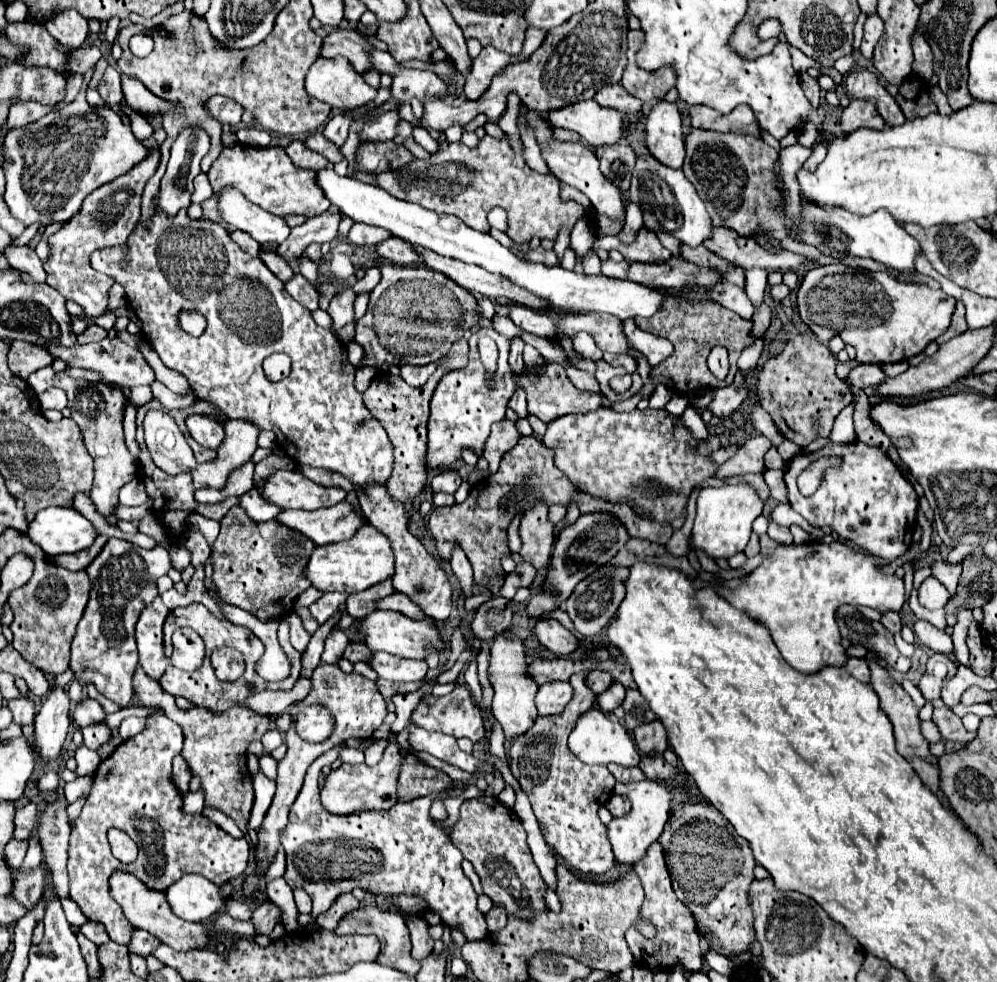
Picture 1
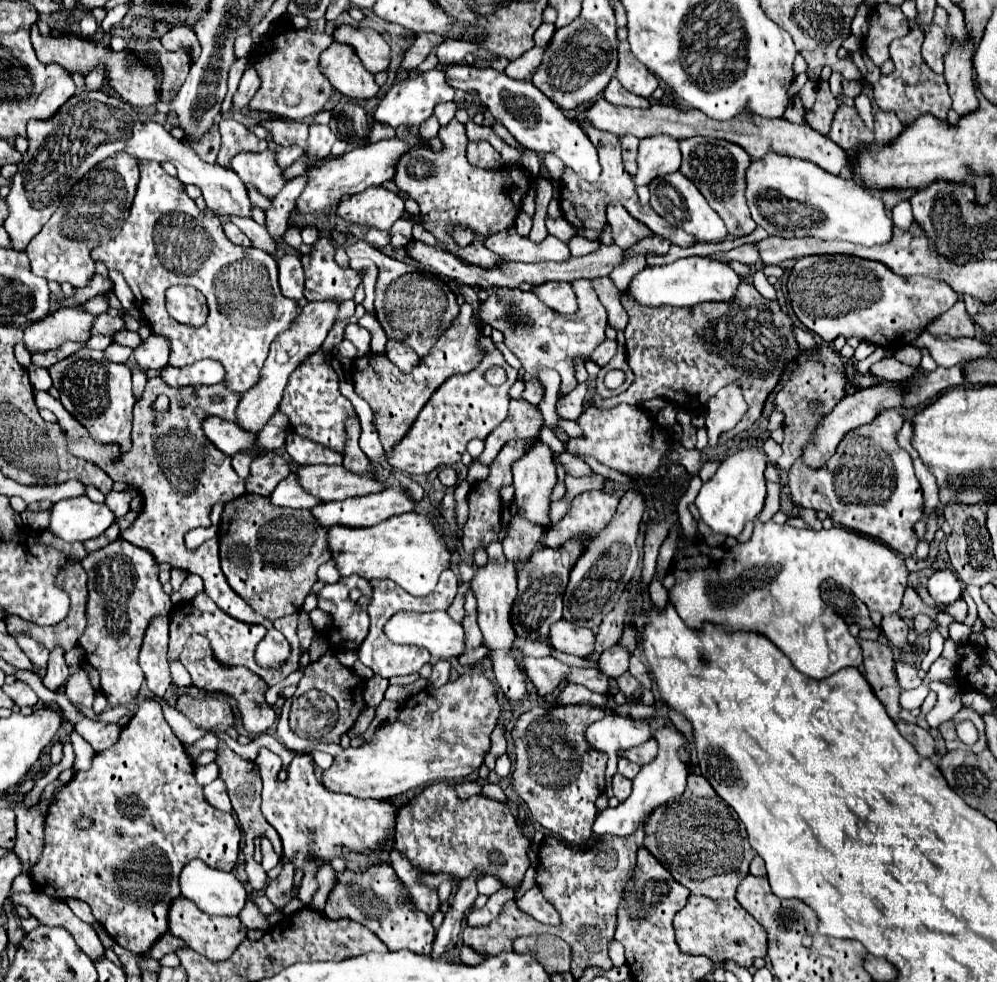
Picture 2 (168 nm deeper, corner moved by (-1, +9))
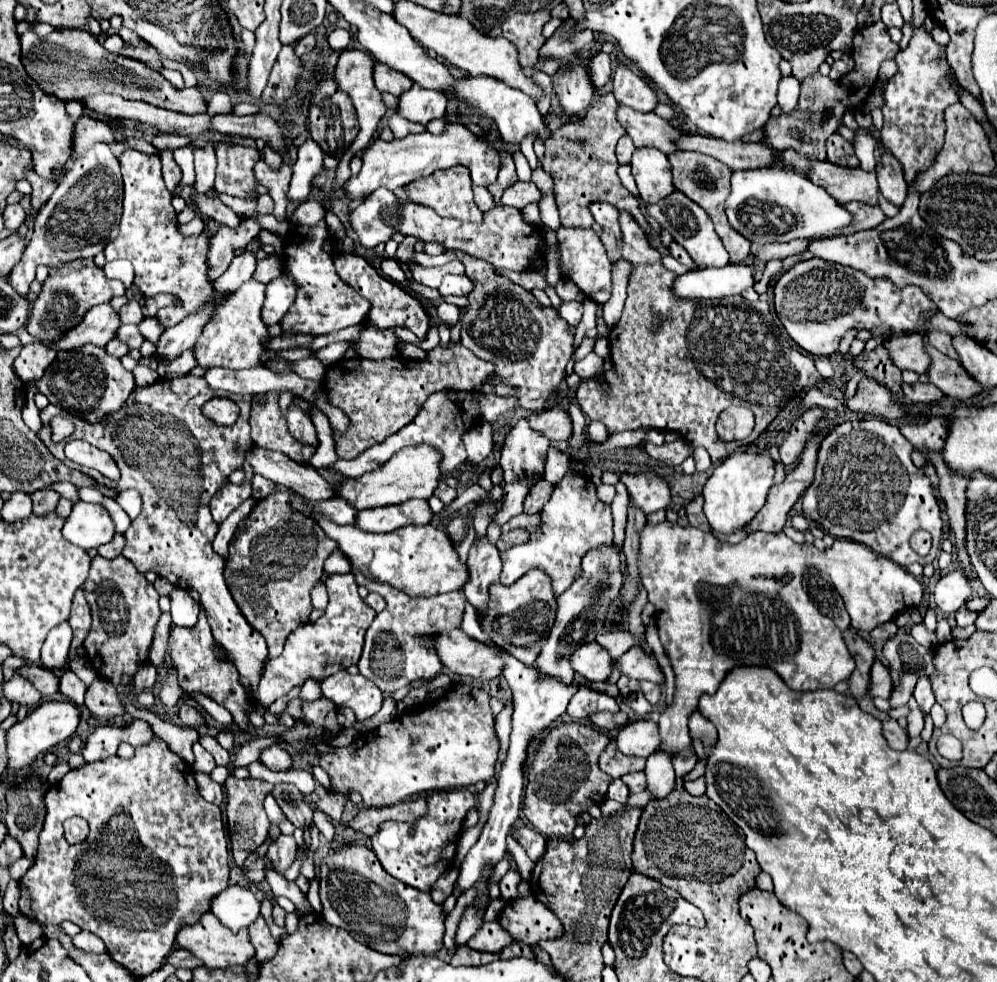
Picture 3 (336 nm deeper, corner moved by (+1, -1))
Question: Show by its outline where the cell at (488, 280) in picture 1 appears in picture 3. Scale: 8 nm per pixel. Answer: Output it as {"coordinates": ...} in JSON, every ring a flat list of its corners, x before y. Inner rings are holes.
{"coordinates":[[563,301,557,311,559,311,559,315,561,315,569,325,573,325,573,327,575,327,575,325,581,321,581,317,583,317,583,305,577,303,577,301]]}

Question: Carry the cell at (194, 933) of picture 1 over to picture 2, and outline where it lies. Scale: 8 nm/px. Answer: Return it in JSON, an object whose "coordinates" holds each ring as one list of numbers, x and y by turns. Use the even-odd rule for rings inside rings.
{"coordinates":[[179,897,179,899,173,901,173,905,169,909,169,933,183,939,187,943,187,947,201,953,203,957,207,957,211,961,225,961,239,947,241,939,245,939,247,927,239,921,239,917,229,917,229,919,215,917,215,915,209,915,209,913,201,911,189,899]]}

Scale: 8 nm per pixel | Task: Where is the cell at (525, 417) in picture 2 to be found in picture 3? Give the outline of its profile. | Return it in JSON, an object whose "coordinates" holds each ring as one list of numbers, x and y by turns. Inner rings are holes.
{"coordinates":[[553,407,543,413,527,413,525,417,535,431,543,433,543,437,553,443,565,441,571,435,571,419,563,407]]}

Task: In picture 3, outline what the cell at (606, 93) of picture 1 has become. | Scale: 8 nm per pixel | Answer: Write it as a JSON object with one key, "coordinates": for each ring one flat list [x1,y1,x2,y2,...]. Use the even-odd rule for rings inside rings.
{"coordinates":[[619,103,619,123,625,127,627,135,637,147,657,147,665,155,675,151,673,139,679,135,679,129,671,127,669,121,657,117,655,113,639,113]]}

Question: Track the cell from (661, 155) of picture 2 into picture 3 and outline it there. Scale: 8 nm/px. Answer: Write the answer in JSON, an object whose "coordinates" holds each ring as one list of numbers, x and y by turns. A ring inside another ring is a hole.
{"coordinates":[[637,149,633,153,631,167,641,201,657,203,675,191,669,159,665,153,659,153,659,149]]}

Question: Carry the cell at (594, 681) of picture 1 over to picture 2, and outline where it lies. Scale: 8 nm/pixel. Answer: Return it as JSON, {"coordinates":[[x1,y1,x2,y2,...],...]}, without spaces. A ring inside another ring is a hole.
{"coordinates":[[613,645,601,653,599,667,605,675,619,677,629,669,629,659,631,659,631,651,627,651,621,645]]}

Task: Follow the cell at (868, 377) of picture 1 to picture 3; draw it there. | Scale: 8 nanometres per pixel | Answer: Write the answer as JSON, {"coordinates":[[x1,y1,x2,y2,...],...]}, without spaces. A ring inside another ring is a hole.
{"coordinates":[[901,381,901,389,903,389,903,395,909,403,931,403,931,401,937,401,943,397,943,393,935,387,935,385,929,385,929,383,905,383]]}

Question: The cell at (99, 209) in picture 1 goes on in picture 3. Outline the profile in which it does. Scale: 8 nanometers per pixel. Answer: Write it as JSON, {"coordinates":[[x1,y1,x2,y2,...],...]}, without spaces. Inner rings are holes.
{"coordinates":[[95,145,87,153,83,153,79,159,67,163,67,173,65,173,63,181,59,181,51,199,39,209,39,215,35,219,35,233,23,253,23,259,13,267,13,271,9,275,11,285,19,293,27,295,31,283,35,281,35,269,39,265,59,269,59,265,67,265,67,261,95,257,97,253,103,251,103,247,115,235,119,235,121,213,123,213,123,177,121,177,121,169,119,169,119,159,111,153,111,149,107,145]]}

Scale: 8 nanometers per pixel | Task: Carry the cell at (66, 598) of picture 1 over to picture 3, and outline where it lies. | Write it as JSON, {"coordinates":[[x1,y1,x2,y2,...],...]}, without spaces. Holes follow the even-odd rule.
{"coordinates":[[77,589,75,597,73,597,69,625,73,629,73,649,77,649,83,645,83,639,91,627,91,613,89,613,89,605,83,597,83,589]]}

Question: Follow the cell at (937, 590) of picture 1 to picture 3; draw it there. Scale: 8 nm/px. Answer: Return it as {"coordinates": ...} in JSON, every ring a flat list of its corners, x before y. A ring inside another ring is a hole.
{"coordinates":[[955,569,939,579,939,583,935,585,933,599,943,613,955,613,963,607,963,603,971,597,971,593,973,591,967,573,963,573,963,569]]}

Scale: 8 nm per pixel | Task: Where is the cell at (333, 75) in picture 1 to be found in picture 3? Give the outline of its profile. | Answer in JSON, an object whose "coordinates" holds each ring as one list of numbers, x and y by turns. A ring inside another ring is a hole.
{"coordinates":[[345,49,341,55,339,55,339,61,335,65,335,83,339,85,339,89,343,89,351,101,353,101,353,107,357,109,357,117,359,117,359,133,355,137,355,141,351,143,351,147,347,149,347,153,339,159,339,167,335,171,335,184,337,189,349,179,351,175,351,169,349,169,349,161,351,157,355,157,359,151,363,151,367,145,369,145,369,139,373,137,375,129,379,127,379,121,381,117,385,115,387,107,383,105,381,101,381,93,375,89,373,85,373,59,367,51,361,51,361,49]]}

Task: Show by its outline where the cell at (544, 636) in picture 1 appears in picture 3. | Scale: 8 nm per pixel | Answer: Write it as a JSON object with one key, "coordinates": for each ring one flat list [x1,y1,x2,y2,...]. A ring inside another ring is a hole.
{"coordinates":[[595,641,581,645,569,661,571,667,589,681,605,681,611,675,611,657]]}

